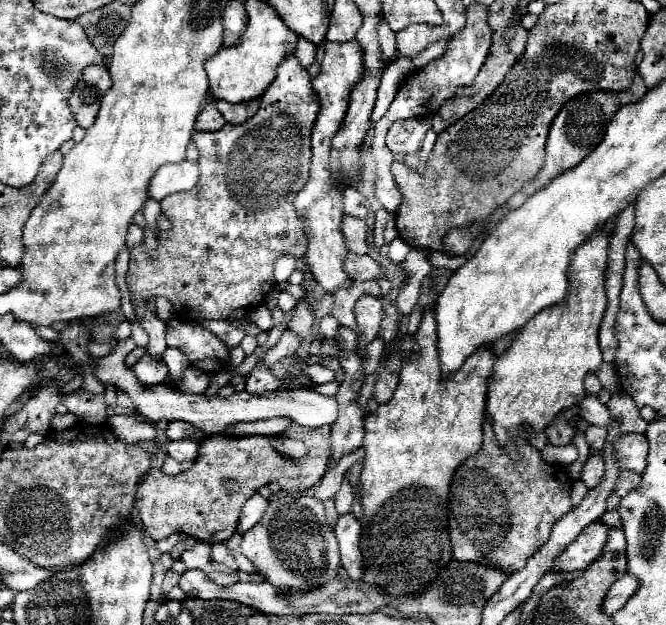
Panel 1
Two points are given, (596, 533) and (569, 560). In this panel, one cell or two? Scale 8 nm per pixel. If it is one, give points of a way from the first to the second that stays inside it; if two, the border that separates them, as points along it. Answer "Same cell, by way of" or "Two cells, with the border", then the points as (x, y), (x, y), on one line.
Same cell, by way of (578, 550), (576, 563)

